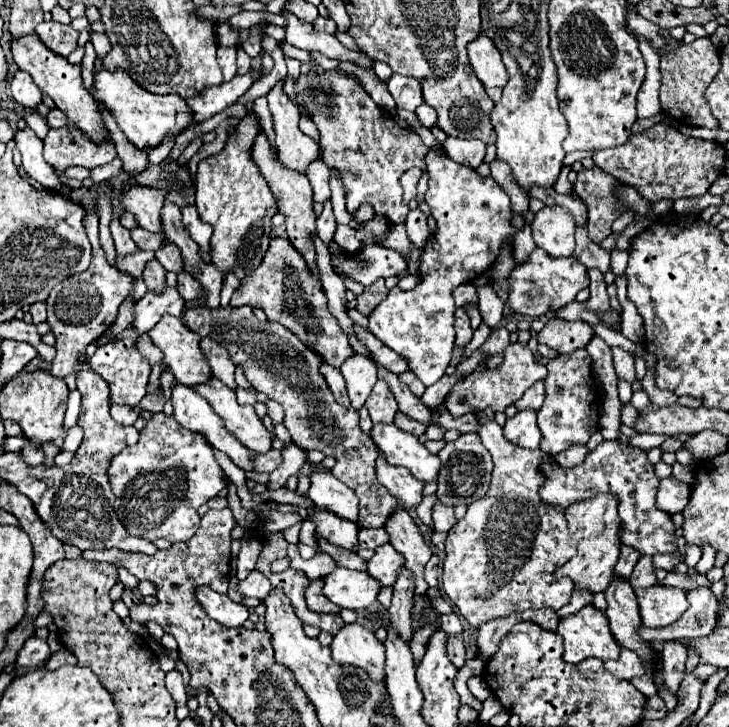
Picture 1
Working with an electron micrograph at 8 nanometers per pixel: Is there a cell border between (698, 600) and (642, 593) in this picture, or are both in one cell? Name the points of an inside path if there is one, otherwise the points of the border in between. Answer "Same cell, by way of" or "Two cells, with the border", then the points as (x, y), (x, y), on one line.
Two cells, with the border (644, 625), (654, 629), (664, 628), (679, 620), (688, 608), (686, 593)

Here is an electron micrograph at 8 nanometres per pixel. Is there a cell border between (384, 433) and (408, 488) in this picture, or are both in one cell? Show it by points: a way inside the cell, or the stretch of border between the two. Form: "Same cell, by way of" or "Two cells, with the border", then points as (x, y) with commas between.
Two cells, with the border (381, 452), (389, 464), (406, 468), (413, 478), (424, 483)

